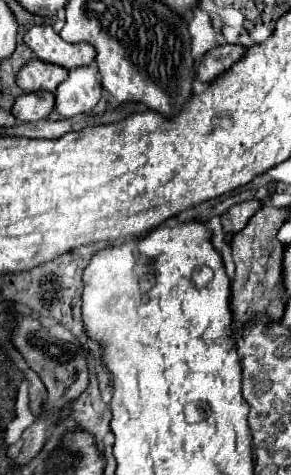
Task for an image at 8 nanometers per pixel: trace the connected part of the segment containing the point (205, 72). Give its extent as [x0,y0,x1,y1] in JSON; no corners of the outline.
[198,45,246,83]

